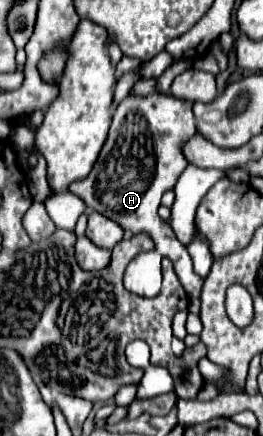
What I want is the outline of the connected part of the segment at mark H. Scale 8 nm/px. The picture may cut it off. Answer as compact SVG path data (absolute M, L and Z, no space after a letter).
M150 94L150 96L140 96L140 98L124 98L120 102L120 106L116 108L114 116L112 116L112 126L110 126L110 134L106 138L106 144L92 168L92 172L88 174L88 178L72 182L70 184L70 192L80 196L84 200L84 204L96 212L100 212L102 216L118 222L118 226L122 226L124 230L132 232L132 234L148 234L154 244L160 248L160 254L170 258L174 264L174 270L184 286L184 290L188 292L190 298L200 298L200 290L202 290L202 278L198 278L192 270L192 260L186 252L186 246L178 242L178 238L174 236L172 228L168 226L168 222L164 222L158 216L158 206L160 206L160 198L166 190L172 190L178 176L182 174L182 170L188 166L184 154L182 154L182 146L184 142L188 142L188 138L196 132L196 122L194 122L194 114L192 114L192 102L186 100L178 100L174 96L166 96L166 94Z

